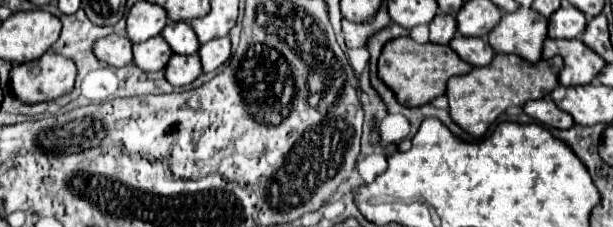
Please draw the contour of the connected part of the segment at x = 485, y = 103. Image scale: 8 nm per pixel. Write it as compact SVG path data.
M496 54L490 66L472 68L472 72L468 72L464 76L452 76L448 80L446 96L450 100L450 116L468 134L472 134L472 136L484 136L488 132L488 128L496 122L496 118L500 114L504 114L508 108L512 108L512 106L524 106L528 100L538 100L538 98L548 96L558 86L558 74L562 70L562 64L564 64L562 56L554 56L552 60L540 60L538 64L530 64L530 62L522 60L516 54Z

